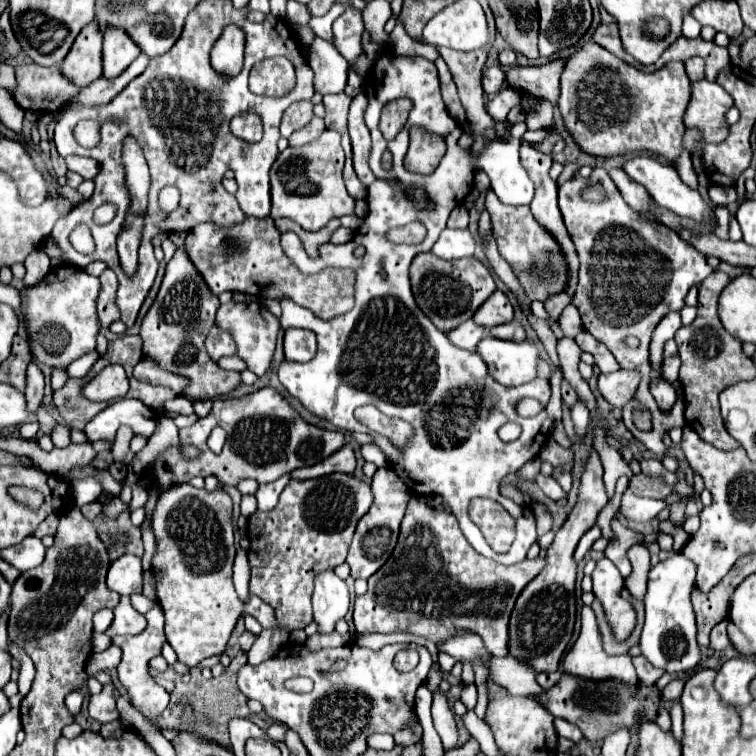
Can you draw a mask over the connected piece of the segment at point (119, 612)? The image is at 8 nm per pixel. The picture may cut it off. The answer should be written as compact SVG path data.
M122 597L120 603L114 607L114 621L108 627L106 635L112 635L112 633L142 633L144 627L146 627L146 617L132 607L130 597Z

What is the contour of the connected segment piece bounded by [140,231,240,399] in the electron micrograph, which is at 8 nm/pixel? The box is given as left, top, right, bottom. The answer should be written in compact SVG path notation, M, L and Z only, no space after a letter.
M188 231L170 233L170 241L176 245L176 253L168 261L158 297L142 321L142 327L140 327L140 337L144 341L142 351L146 357L158 359L160 367L188 377L190 385L186 395L194 399L212 399L216 395L228 395L230 391L234 391L240 385L240 373L220 369L206 353L204 341L210 329L214 327L214 315L216 315L216 309L220 307L220 301L210 291L204 277L194 267L194 263L188 259L188 253L184 247L186 235Z

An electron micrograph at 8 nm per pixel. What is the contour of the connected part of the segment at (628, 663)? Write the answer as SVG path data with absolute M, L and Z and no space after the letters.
M592 607L582 609L582 629L574 647L564 659L564 671L590 679L618 677L626 683L638 683L636 671L632 667L632 657L628 653L608 655L604 651L602 635Z

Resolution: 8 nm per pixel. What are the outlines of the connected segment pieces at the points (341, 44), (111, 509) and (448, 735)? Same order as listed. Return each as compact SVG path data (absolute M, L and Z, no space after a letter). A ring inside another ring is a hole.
M346 9L346 13L334 21L334 45L348 59L350 69L354 69L352 63L362 53L360 47L362 31L364 31L364 19L360 9Z
M114 497L108 505L104 505L104 513L110 515L110 517L116 517L124 509L128 509L128 503L124 503L120 497Z
M438 687L434 691L434 701L432 701L432 717L434 717L434 727L438 735L442 737L442 745L446 751L452 751L458 743L458 729L454 721L454 713L450 711L446 693Z

